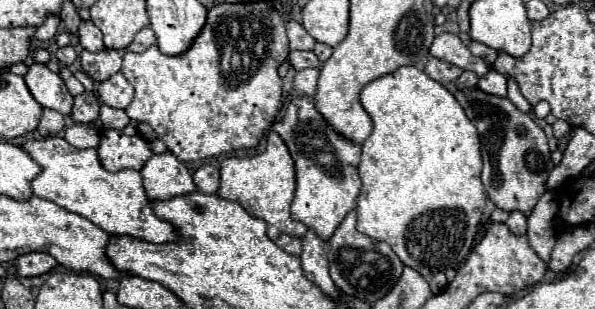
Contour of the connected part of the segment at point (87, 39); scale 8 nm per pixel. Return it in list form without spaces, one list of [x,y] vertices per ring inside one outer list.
[[[91,20],[81,22],[81,26],[79,26],[79,44],[89,52],[101,52],[105,48],[103,34]]]

